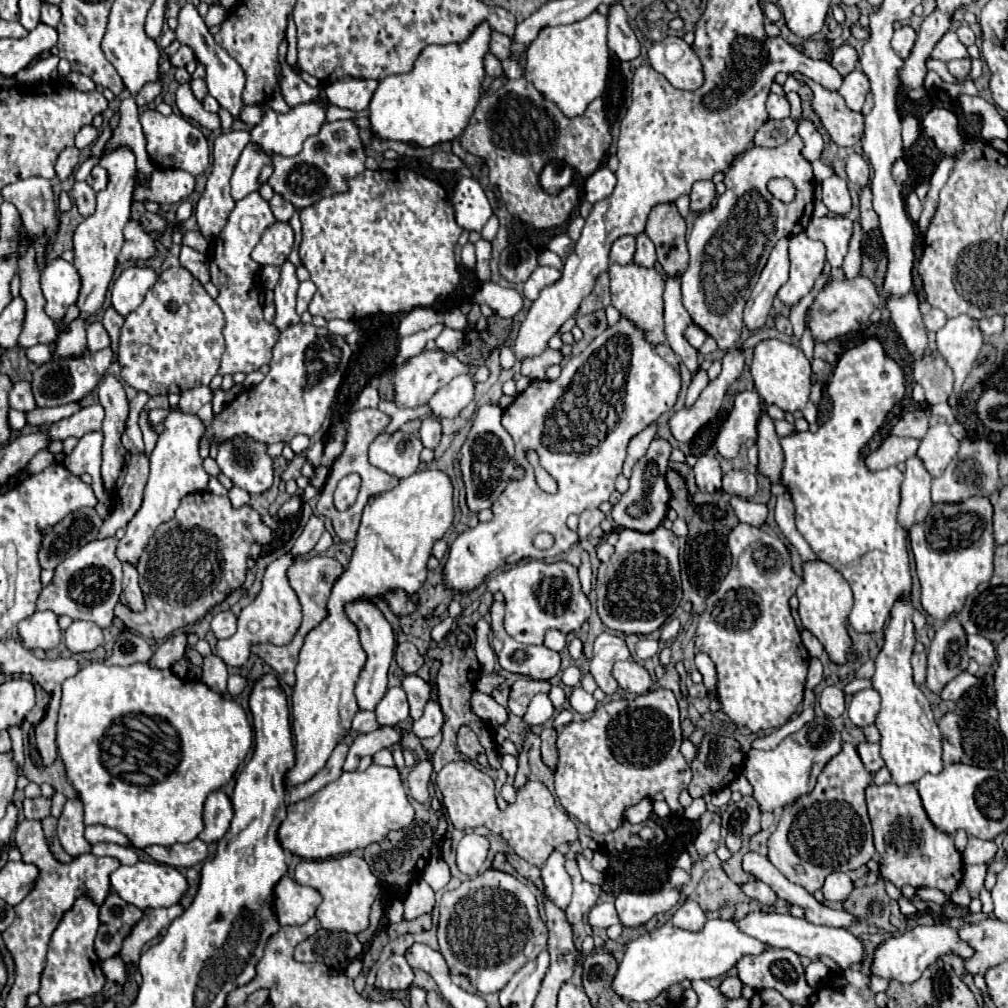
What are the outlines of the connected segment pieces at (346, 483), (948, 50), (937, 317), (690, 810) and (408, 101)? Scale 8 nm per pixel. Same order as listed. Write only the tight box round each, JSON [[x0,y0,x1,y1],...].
[[335,473,361,511],[931,31,967,63],[923,309,947,331],[684,798,707,820],[369,23,491,147]]

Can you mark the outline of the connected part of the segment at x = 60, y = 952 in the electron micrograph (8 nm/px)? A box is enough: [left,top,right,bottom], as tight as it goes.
[39,899,105,1007]

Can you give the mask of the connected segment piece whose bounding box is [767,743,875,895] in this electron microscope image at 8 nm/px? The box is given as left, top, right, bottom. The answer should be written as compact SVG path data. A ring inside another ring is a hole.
M843 743L843 749L839 751L839 755L835 755L821 771L815 789L809 795L795 799L791 805L783 809L777 829L767 839L769 861L791 883L805 887L811 895L823 887L823 881L827 875L835 871L853 871L853 869L863 867L875 855L873 831L871 831L871 823L869 823L867 807L865 807L865 789L869 783L871 783L871 773L863 767L855 745Z

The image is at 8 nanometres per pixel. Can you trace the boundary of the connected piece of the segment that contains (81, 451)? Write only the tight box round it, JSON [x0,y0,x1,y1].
[63,431,113,509]

